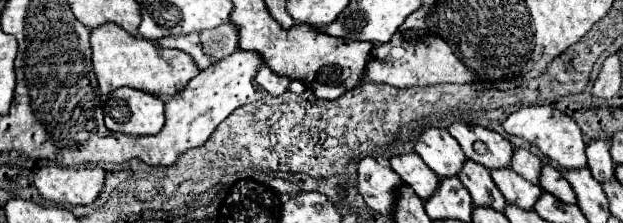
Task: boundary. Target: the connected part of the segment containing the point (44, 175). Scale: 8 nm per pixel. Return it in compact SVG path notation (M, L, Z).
M41 167L35 175L39 193L59 205L89 205L103 189L105 171L101 167Z

